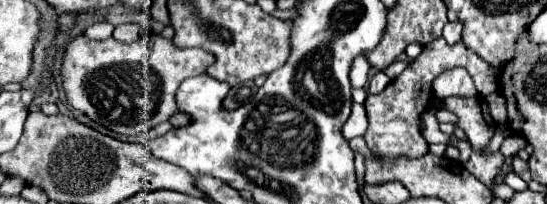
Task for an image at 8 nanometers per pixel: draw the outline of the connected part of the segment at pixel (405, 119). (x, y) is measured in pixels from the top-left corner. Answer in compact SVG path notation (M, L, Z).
M439 37L431 43L427 43L423 47L423 53L415 61L411 61L411 65L397 79L393 79L385 87L385 91L381 91L377 95L367 95L367 99L365 99L365 111L367 111L367 121L369 121L369 127L365 133L365 143L375 157L379 157L383 161L393 161L397 157L417 159L417 157L429 153L429 145L419 133L419 115L433 101L433 91L431 91L433 79L439 73L443 73L445 69L451 69L455 65L465 67L469 71L481 97L487 97L497 91L497 79L493 77L493 73L489 73L491 65L481 61L481 57L477 57L463 41L449 45L443 37Z

